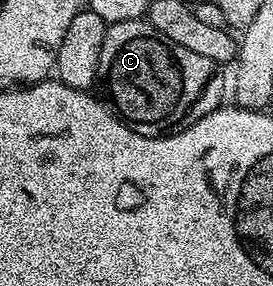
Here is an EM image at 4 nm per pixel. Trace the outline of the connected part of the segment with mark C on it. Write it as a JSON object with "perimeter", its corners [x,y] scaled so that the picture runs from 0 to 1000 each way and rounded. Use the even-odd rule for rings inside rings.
{"perimeter":[[[531,63],[473,66],[392,91],[352,290],[374,301],[385,357],[451,430],[498,465],[560,479],[689,451],[733,409],[762,409],[817,371],[813,315],[832,315],[835,290],[799,248],[802,224],[645,157],[645,143],[615,143]]]}

